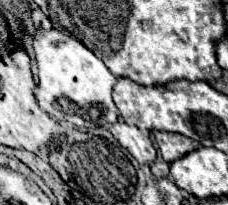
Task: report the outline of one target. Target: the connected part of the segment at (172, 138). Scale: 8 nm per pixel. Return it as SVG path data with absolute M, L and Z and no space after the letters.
M153 132L153 134L155 134L155 140L159 144L159 150L161 150L165 162L169 162L169 164L201 146L199 142L195 142L183 134L171 134L171 132Z

